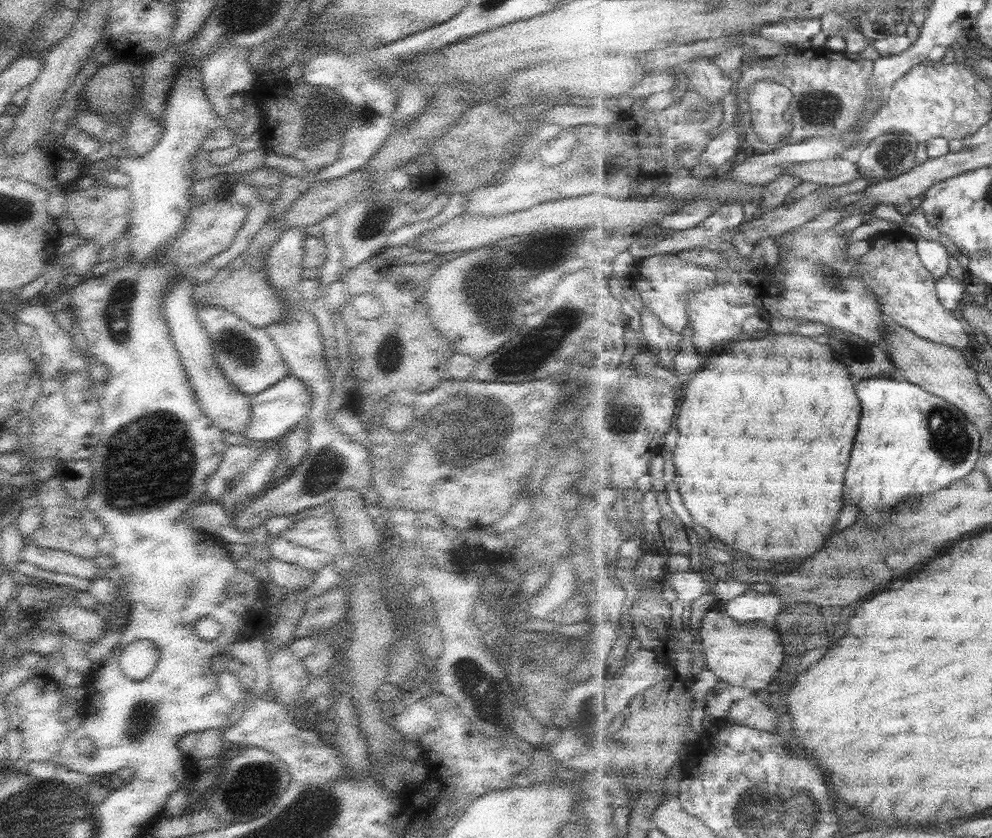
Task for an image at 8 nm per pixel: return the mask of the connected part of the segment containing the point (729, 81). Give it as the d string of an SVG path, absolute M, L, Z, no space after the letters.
M714 57L697 58L684 67L690 87L712 103L723 105L724 99L735 89L737 76L729 75L720 65L714 64Z

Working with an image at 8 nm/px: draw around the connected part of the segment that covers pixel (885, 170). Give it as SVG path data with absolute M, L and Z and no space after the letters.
M905 132L886 134L872 141L858 160L864 178L880 182L910 172L916 166L918 143L913 134Z

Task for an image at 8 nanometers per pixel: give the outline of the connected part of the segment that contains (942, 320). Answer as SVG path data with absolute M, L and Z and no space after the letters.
M900 228L882 232L870 241L872 250L859 259L859 272L869 291L881 299L884 314L925 340L966 350L974 336L968 334L954 311L942 303L937 276L923 263L917 241Z

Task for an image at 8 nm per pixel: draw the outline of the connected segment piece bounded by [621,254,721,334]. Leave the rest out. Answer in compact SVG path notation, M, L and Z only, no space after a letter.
M656 254L652 258L638 260L637 262L642 266L634 266L634 263L631 262L622 263L628 264L628 266L622 266L621 264L621 279L625 293L632 302L636 300L638 304L652 306L662 322L679 334L682 334L691 324L690 317L687 314L689 296L697 294L699 290L715 288L721 281L718 272L714 272L707 267L698 267L686 263L679 255Z

